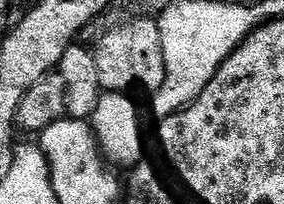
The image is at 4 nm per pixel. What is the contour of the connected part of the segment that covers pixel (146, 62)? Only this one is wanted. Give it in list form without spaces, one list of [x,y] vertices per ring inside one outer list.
[[[138,19],[127,27],[111,33],[107,39],[93,44],[96,74],[100,77],[103,92],[115,91],[121,95],[153,97],[164,85],[164,45],[157,22],[151,19]]]

